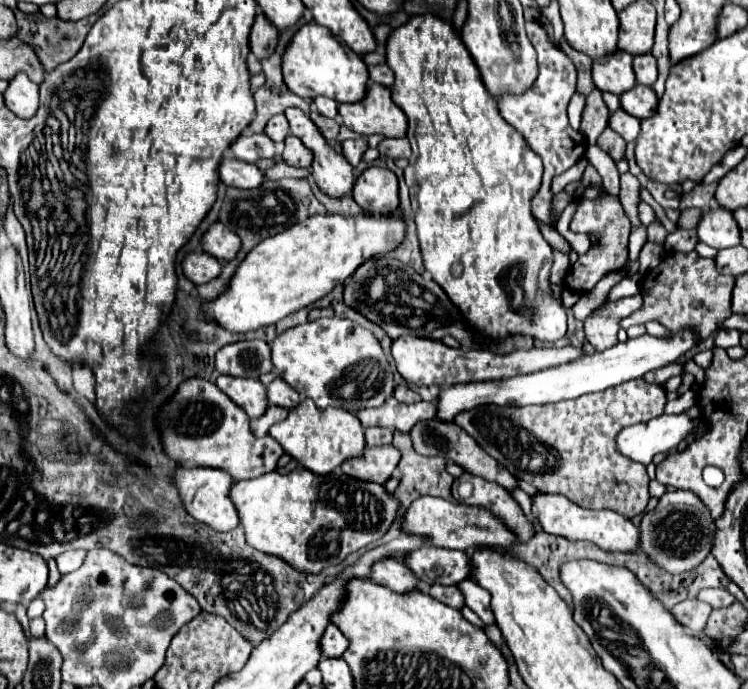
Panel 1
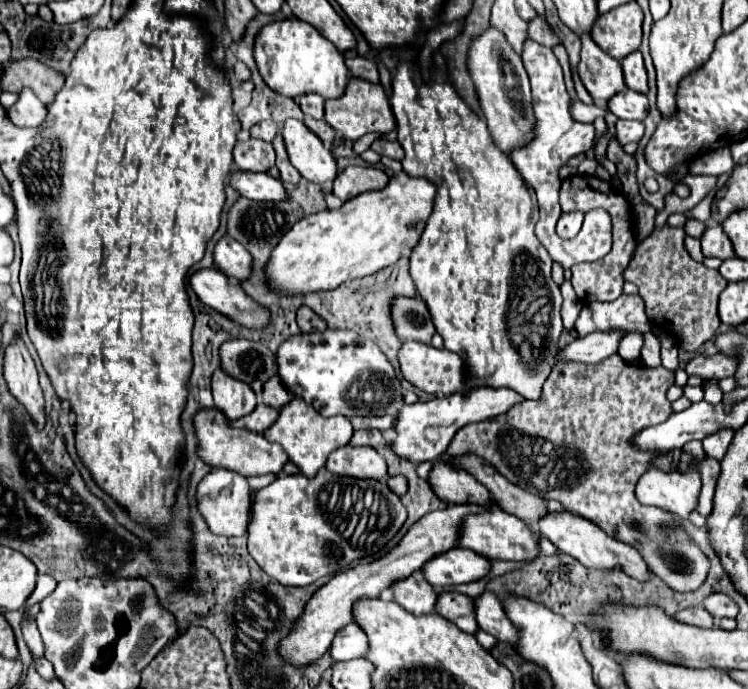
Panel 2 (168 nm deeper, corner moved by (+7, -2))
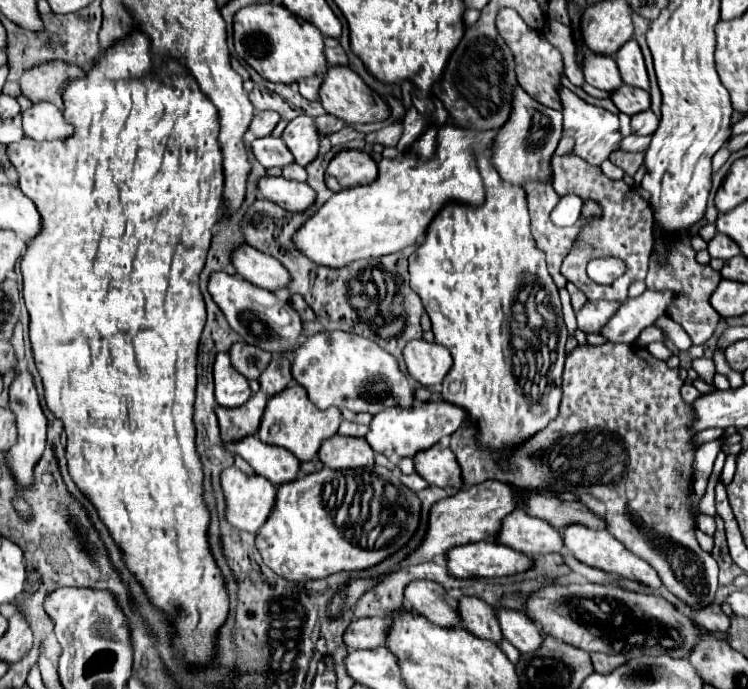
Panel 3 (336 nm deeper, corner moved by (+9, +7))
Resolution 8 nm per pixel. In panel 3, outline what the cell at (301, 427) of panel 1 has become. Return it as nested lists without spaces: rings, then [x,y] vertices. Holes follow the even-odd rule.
[[[295,384],[295,386],[289,386],[287,390],[283,390],[283,392],[275,394],[267,402],[257,436],[261,438],[261,442],[287,448],[301,462],[309,462],[317,454],[317,450],[321,448],[321,442],[325,438],[331,438],[331,436],[337,434],[339,422],[341,422],[339,408],[317,410],[315,406],[311,406],[311,400],[307,398],[307,392],[303,390],[303,386]]]

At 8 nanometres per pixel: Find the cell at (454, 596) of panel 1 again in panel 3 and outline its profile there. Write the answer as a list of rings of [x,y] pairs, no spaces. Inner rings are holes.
[[[469,596],[459,598],[459,612],[463,618],[463,628],[467,632],[471,632],[473,636],[491,640],[495,644],[499,644],[503,640],[499,620],[497,620],[493,608],[489,604],[485,604],[483,600],[469,598]]]

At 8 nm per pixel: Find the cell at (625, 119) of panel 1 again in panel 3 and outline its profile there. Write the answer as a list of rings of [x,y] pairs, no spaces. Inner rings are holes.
[[[651,110],[631,116],[631,128],[639,136],[651,136],[657,130],[657,126],[659,126],[659,118]]]

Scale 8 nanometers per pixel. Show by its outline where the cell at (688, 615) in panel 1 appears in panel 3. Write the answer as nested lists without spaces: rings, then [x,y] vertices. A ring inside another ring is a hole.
[[[719,604],[699,610],[699,612],[695,614],[695,618],[697,618],[697,622],[699,622],[703,628],[713,630],[713,632],[721,632],[721,634],[727,634],[729,624],[731,624],[729,616],[721,610]]]

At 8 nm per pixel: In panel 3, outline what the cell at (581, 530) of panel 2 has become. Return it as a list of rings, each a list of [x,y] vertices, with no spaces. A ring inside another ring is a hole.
[[[567,526],[563,532],[565,538],[565,546],[573,552],[573,556],[579,562],[585,562],[587,566],[611,572],[615,576],[627,578],[627,580],[637,580],[649,588],[659,588],[661,580],[657,576],[657,572],[641,558],[637,558],[635,554],[631,554],[619,540],[615,540],[607,530],[589,530],[585,526]]]

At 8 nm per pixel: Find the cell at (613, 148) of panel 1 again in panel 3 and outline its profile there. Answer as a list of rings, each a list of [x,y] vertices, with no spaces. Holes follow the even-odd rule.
[[[617,150],[615,154],[611,154],[609,158],[615,166],[619,166],[625,174],[635,174],[641,164],[643,164],[643,152],[637,152],[637,154],[631,154],[631,152],[623,152],[623,150]]]

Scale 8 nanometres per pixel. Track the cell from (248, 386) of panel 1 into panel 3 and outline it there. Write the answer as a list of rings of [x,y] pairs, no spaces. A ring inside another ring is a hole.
[[[219,352],[213,368],[215,376],[215,400],[225,408],[235,408],[251,398],[251,388],[245,376],[241,376],[229,360],[227,352]]]

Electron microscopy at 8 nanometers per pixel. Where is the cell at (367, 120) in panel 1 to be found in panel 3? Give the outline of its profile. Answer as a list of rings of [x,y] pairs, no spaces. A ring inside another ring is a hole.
[[[331,66],[325,74],[325,80],[319,90],[319,100],[323,108],[341,118],[343,122],[355,126],[355,124],[369,124],[369,122],[383,122],[389,118],[391,110],[389,106],[349,68],[349,66]]]

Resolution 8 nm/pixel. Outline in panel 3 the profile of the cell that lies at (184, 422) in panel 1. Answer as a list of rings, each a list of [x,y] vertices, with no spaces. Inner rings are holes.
[[[247,436],[235,444],[227,444],[225,448],[245,458],[259,476],[267,478],[275,486],[293,482],[299,476],[301,462],[289,450],[267,446],[257,436]]]

